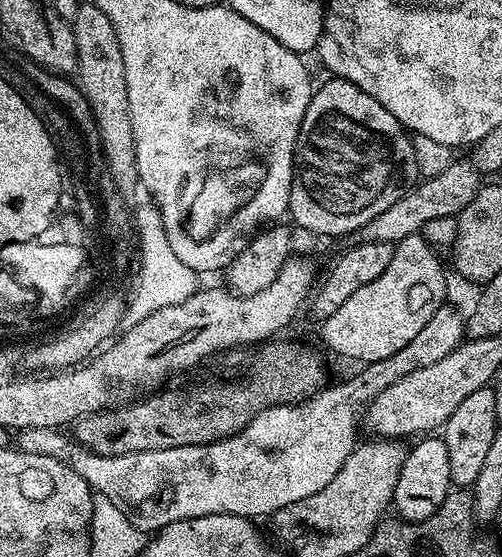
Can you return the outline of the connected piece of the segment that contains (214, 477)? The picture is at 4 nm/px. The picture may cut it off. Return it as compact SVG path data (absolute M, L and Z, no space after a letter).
M450 302L443 303L436 310L436 314L428 318L428 323L420 330L420 334L416 334L416 338L412 338L408 346L396 350L392 358L367 364L361 369L363 372L356 373L351 380L346 380L343 384L331 383L312 394L312 398L301 400L298 404L272 406L258 412L244 430L234 436L215 440L213 444L193 444L176 446L172 450L144 450L125 452L119 456L101 456L90 452L83 444L57 428L24 428L17 433L16 447L20 452L56 458L72 466L72 470L76 470L80 478L87 480L97 495L111 500L126 515L128 522L132 522L132 526L136 526L143 534L153 534L164 526L172 526L172 522L204 518L208 514L270 518L276 510L292 506L292 502L300 502L300 498L308 498L308 494L316 494L316 490L328 486L328 482L336 478L340 466L344 466L348 454L354 451L359 439L358 419L360 422L365 417L370 403L392 382L404 378L404 374L412 374L412 370L424 370L424 366L433 366L440 362L440 358L448 358L448 354L460 347L467 335L466 322L467 317L463 313L461 316Z

